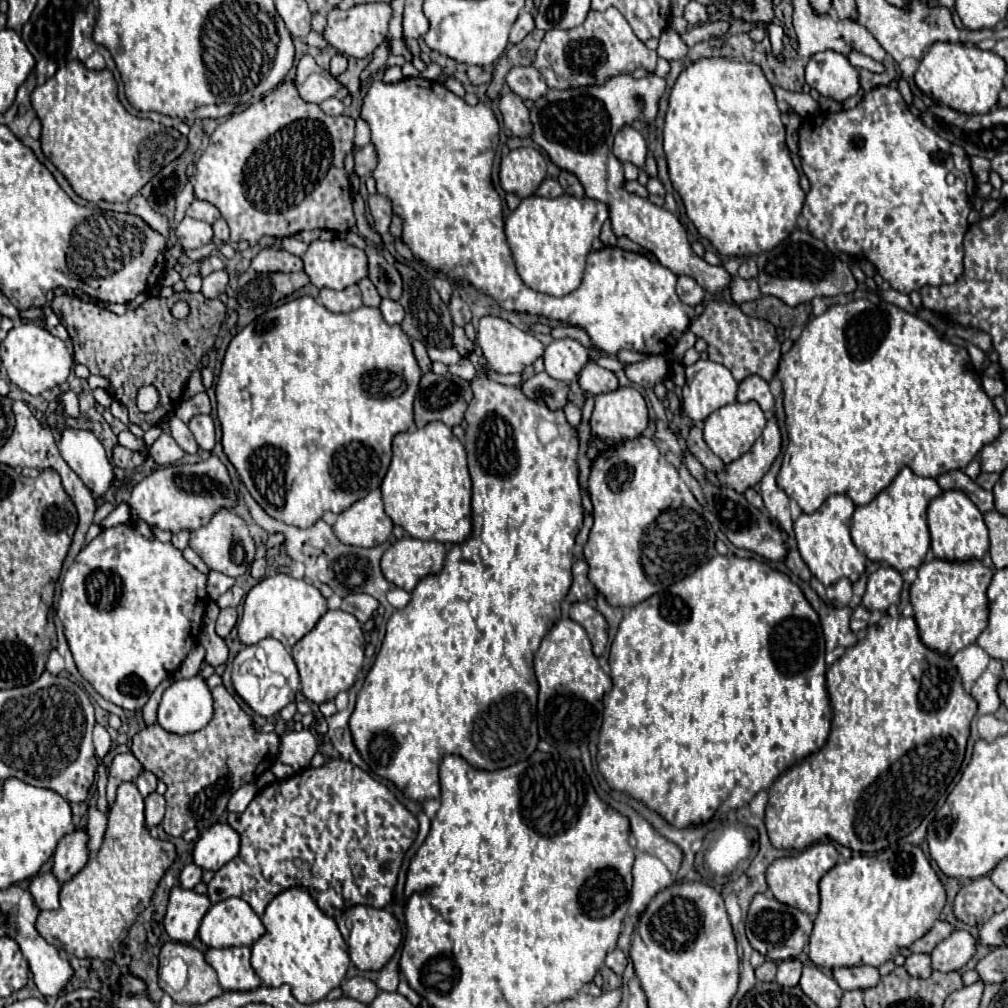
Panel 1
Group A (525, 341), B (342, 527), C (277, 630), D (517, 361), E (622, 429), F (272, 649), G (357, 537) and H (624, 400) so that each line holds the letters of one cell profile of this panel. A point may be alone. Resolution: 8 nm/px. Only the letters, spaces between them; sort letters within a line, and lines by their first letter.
A D
B G
C
E H
F

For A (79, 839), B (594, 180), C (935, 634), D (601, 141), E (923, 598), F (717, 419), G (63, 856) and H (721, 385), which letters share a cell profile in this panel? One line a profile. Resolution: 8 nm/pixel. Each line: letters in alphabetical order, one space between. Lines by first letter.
A G
B D
C E
F
H

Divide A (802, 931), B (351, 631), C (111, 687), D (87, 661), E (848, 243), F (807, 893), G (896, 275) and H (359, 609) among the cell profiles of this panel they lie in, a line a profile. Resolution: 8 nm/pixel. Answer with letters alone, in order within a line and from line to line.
A
B
C D
E G
F
H

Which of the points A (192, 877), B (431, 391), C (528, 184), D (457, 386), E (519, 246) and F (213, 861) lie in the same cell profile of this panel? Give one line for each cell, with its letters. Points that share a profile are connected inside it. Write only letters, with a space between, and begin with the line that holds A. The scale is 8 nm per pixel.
A
B D
C
E
F

